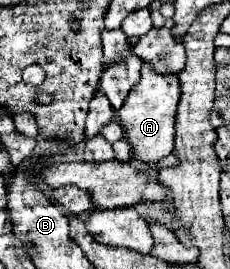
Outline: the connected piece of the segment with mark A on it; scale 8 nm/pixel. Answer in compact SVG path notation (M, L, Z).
M150 62L142 66L142 78L128 94L118 116L128 132L134 156L142 162L158 162L174 150L174 118L180 100L178 74L158 74Z

